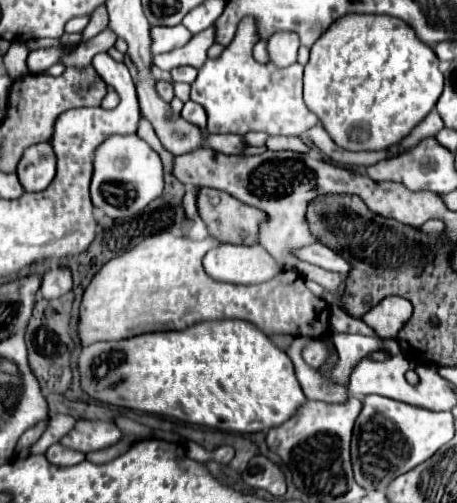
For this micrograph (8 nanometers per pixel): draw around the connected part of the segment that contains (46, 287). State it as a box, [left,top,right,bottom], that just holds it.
[40,268,72,300]

